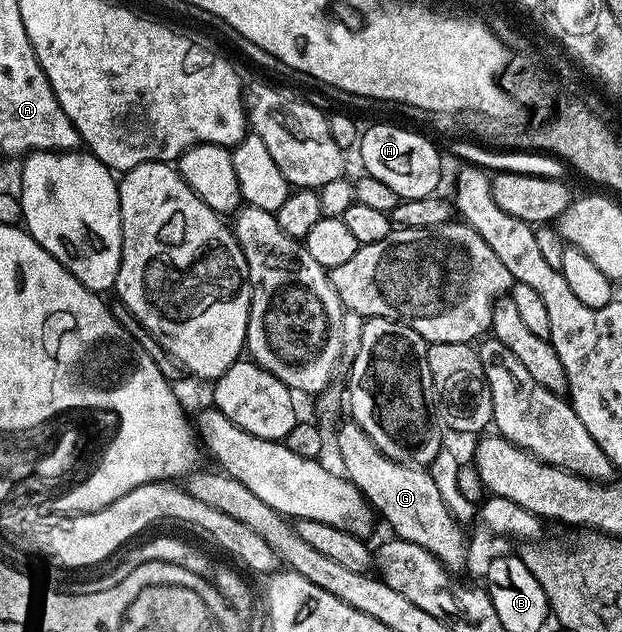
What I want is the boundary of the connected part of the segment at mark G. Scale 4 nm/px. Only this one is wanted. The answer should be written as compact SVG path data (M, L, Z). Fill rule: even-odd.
M346 420L338 430L338 458L342 461L341 469L345 477L349 478L351 484L366 497L366 501L381 517L382 514L386 517L387 524L394 529L391 530L393 537L403 538L412 544L420 544L420 548L432 552L436 560L443 562L451 572L459 572L458 570L465 568L466 557L470 554L469 548L466 547L466 534L462 531L461 524L454 519L454 514L450 511L450 506L446 503L437 480L429 474L431 471L427 467L409 466L392 460L372 442L364 432L364 428L360 428L360 424L352 420Z

